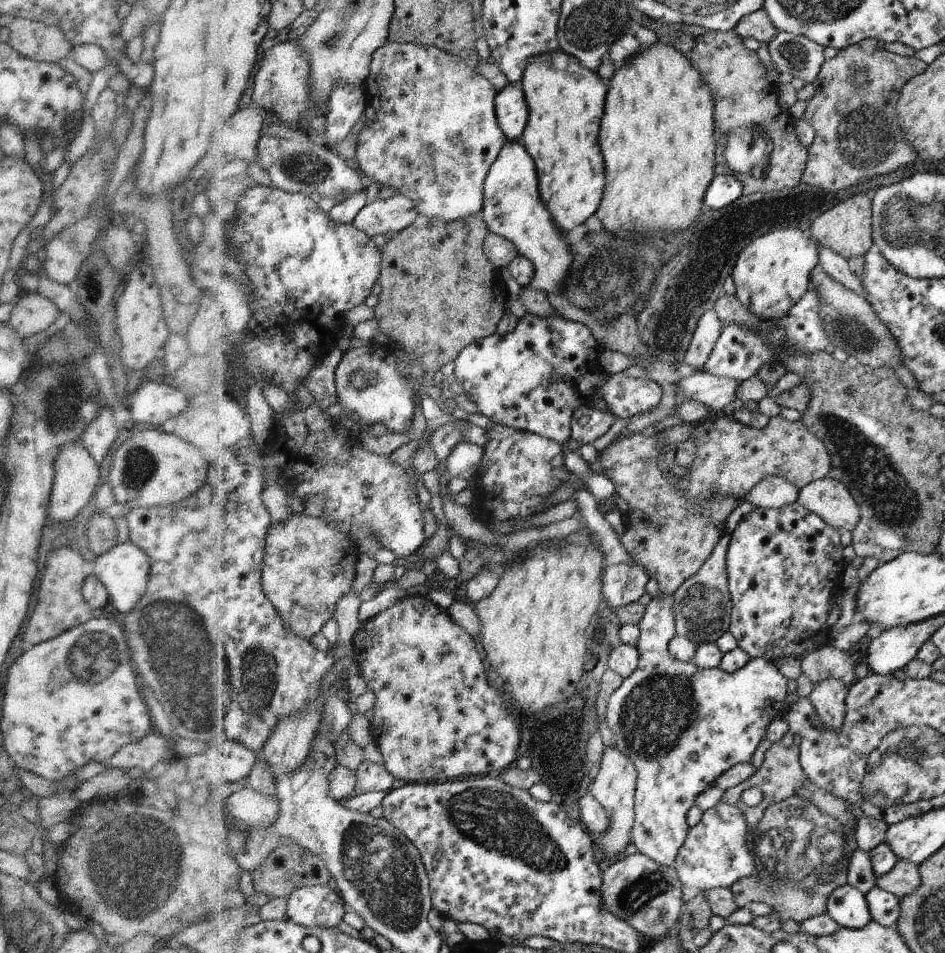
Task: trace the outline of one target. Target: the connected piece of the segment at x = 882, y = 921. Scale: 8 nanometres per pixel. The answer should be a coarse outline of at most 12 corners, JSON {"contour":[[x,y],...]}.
{"contour":[[876,886],[865,894],[871,917],[896,926],[899,898]]}

